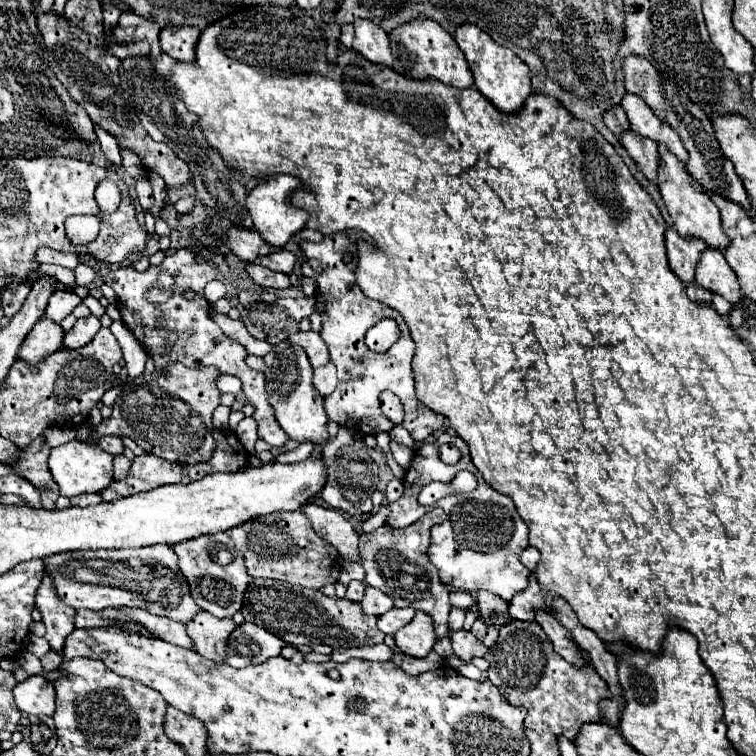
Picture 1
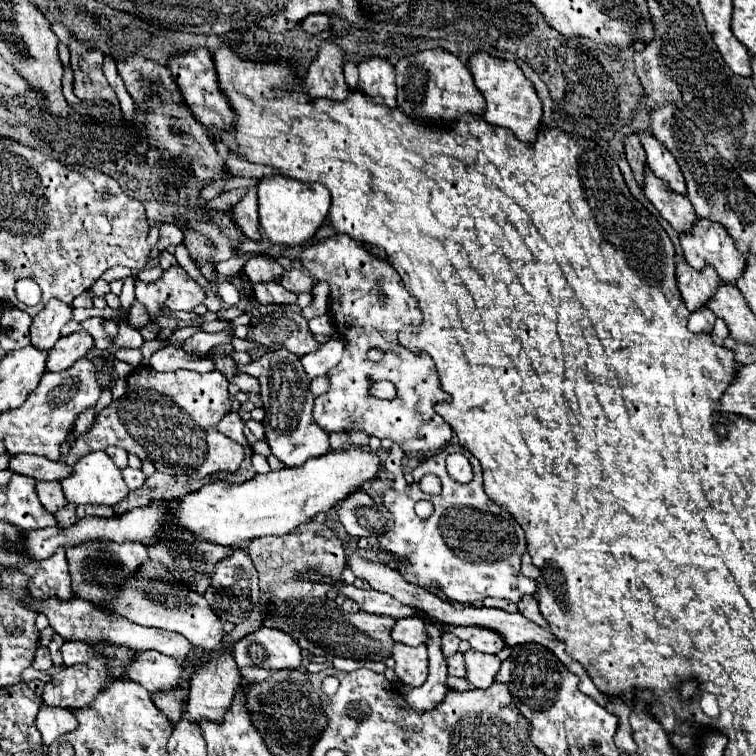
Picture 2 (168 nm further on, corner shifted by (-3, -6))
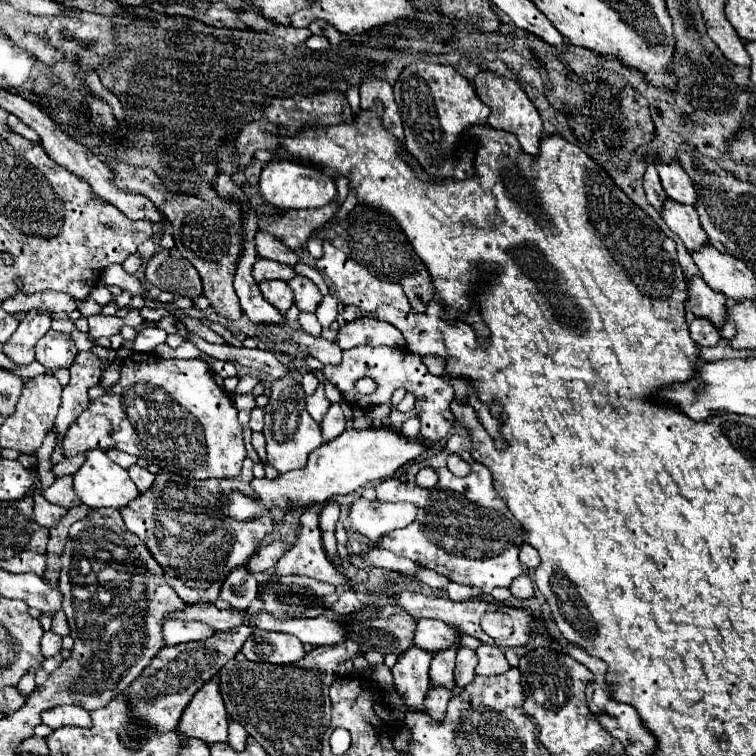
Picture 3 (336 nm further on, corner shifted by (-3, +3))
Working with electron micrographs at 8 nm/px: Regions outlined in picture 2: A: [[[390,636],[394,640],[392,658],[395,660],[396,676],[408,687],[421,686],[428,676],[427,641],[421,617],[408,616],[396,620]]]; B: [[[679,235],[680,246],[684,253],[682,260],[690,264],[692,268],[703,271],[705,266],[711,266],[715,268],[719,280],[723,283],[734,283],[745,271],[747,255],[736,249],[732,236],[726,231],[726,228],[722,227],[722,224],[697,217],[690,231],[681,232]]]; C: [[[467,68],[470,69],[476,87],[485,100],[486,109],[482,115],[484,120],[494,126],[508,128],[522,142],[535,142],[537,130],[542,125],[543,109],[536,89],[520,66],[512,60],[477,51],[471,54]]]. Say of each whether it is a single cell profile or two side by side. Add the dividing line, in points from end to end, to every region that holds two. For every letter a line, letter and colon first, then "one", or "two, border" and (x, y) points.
A: two, border (395, 641), (406, 643), (410, 646), (423, 642), (426, 643)
B: one
C: one

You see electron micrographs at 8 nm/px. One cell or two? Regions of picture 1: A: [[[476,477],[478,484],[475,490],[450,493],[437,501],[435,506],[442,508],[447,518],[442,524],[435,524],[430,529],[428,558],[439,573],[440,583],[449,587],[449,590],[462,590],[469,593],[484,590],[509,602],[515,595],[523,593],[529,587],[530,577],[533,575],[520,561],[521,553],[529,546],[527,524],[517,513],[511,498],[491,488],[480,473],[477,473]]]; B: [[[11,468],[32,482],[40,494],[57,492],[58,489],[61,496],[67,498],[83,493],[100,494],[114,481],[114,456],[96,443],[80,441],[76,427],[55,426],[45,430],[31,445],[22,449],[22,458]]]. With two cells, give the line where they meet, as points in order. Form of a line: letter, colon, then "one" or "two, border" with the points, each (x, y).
A: one
B: two, border (77, 439), (59, 444), (49, 453), (47, 459), (48, 470), (58, 488)

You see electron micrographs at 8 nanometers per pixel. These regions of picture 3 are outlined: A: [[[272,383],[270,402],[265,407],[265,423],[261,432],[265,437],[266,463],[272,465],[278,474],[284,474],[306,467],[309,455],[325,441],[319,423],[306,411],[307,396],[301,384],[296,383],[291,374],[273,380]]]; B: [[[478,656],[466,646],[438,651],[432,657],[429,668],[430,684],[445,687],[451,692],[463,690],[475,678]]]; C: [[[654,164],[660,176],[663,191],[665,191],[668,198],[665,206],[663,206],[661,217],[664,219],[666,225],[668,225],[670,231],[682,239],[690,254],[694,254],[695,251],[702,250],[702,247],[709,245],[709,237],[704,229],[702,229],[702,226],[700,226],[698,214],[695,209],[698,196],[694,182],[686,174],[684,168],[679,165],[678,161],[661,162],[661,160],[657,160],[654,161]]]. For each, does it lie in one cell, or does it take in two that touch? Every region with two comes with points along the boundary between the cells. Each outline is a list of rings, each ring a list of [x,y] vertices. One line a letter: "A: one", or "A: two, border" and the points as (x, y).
A: one
B: two, border (457, 647), (452, 671), (456, 690)
C: two, border (668, 199), (671, 198), (676, 202), (694, 206)

